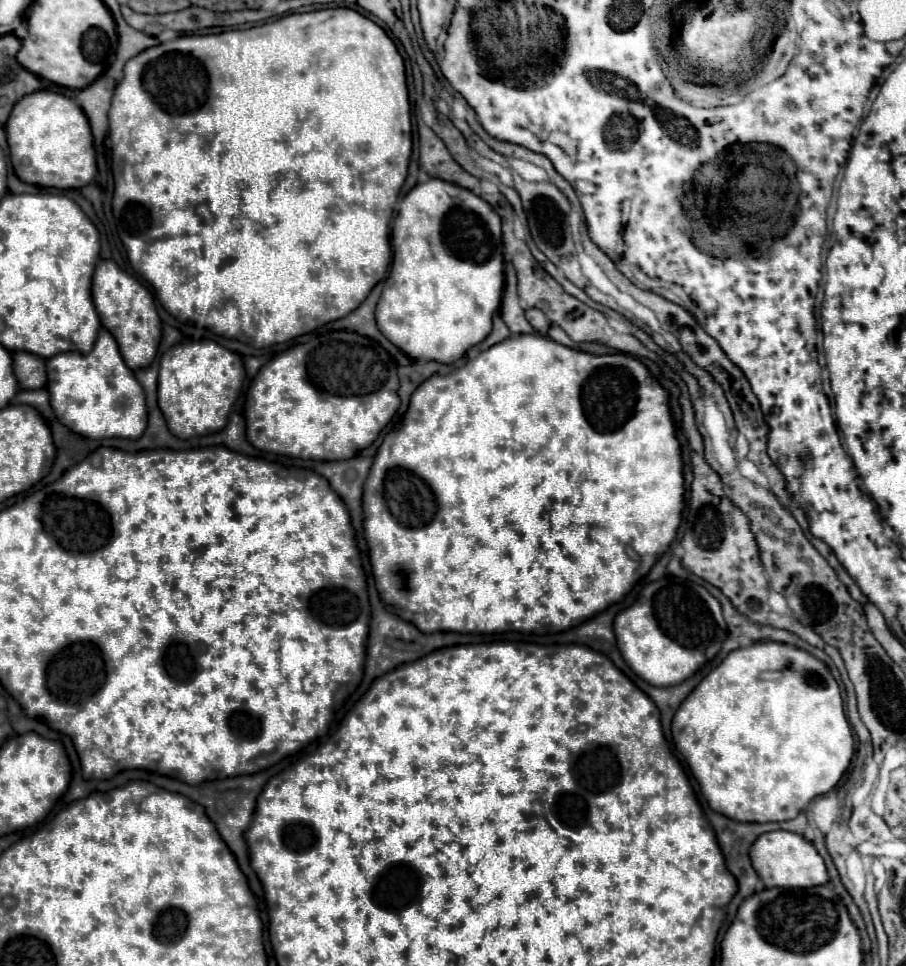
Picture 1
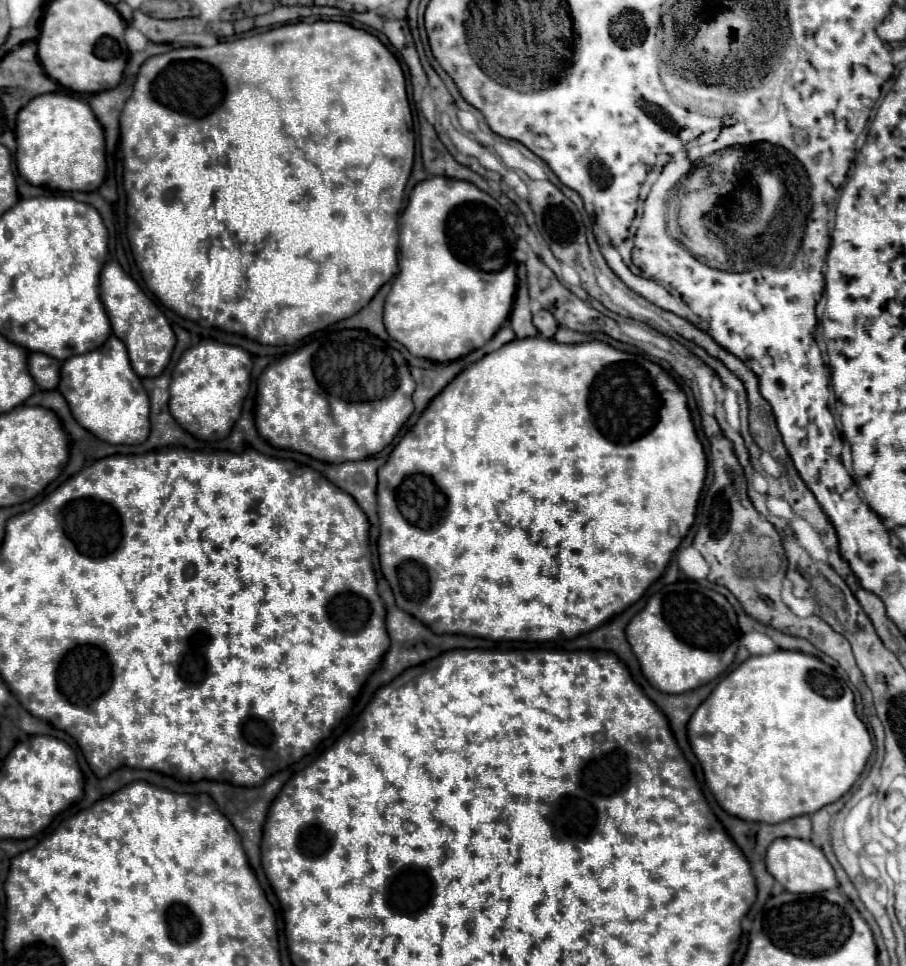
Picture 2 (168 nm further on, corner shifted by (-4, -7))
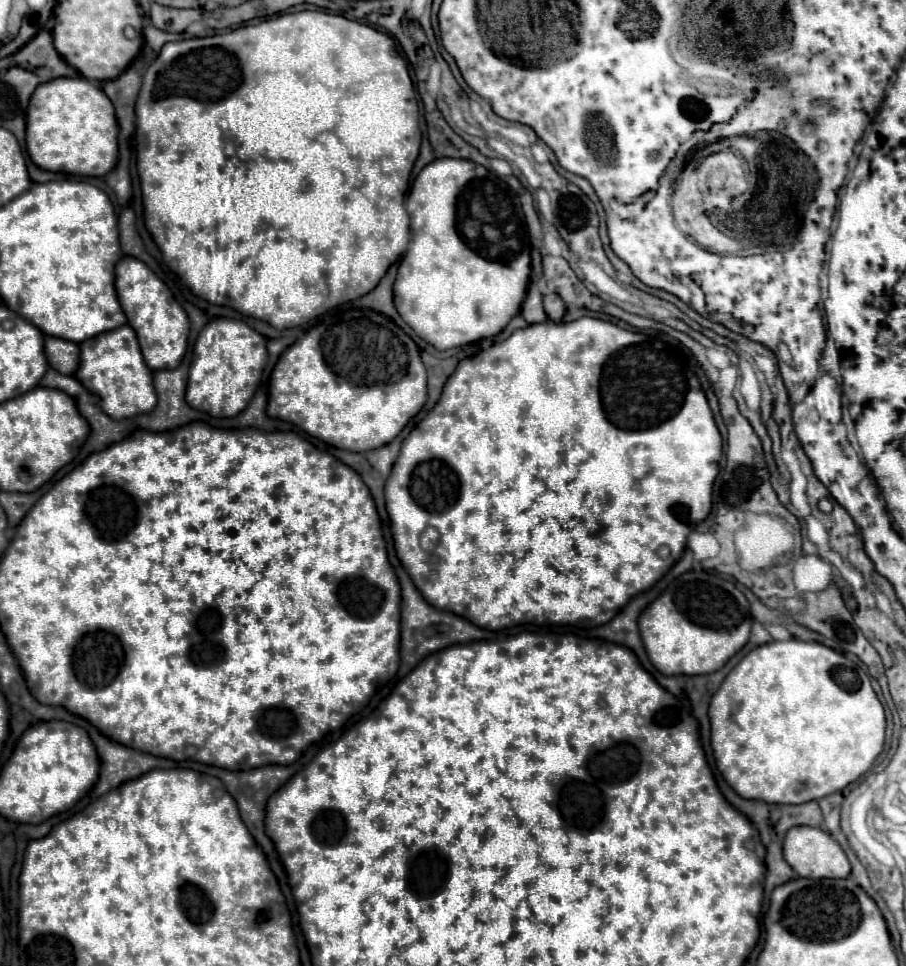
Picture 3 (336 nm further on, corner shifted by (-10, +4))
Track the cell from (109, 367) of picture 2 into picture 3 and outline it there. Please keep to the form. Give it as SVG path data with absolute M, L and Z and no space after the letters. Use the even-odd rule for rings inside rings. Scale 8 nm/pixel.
M121 325L119 329L83 341L79 369L75 377L83 381L83 385L87 385L87 389L91 389L91 393L99 397L99 407L105 415L109 415L115 421L149 413L157 405L153 373L145 365L135 331L129 325Z

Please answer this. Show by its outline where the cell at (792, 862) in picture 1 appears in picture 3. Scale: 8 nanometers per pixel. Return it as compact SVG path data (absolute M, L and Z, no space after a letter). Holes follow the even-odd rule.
M795 827L787 831L787 837L783 841L783 859L791 865L791 869L799 877L809 877L809 879L843 879L849 875L851 867L841 851L839 843L823 829L817 827Z

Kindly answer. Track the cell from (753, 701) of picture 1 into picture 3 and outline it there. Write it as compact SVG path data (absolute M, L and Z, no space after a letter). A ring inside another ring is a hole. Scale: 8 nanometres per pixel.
M799 639L771 641L771 643L759 645L753 651L749 651L743 657L743 661L725 677L719 691L713 695L713 699L709 703L709 721L711 721L711 747L713 747L715 761L717 761L717 769L721 771L723 779L743 799L757 799L757 801L765 801L765 803L799 805L799 803L827 797L835 791L847 787L849 783L857 781L865 771L869 771L875 757L881 753L883 741L885 741L885 711L871 687L871 679L869 679L867 671L863 671L859 665L849 661L845 655L833 651L831 647L825 647L821 643L799 641Z

